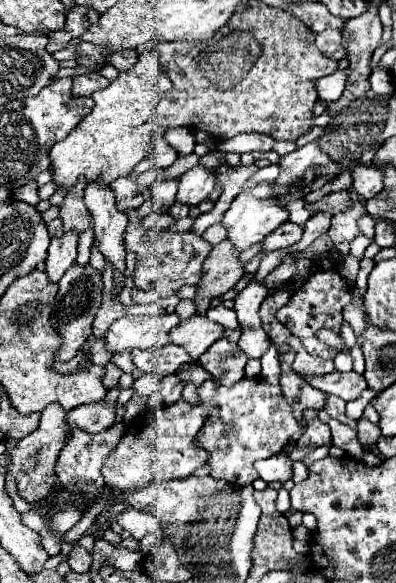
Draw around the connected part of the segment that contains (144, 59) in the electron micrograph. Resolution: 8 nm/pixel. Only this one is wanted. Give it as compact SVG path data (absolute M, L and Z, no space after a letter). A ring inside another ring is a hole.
M143 52L143 54L139 54L139 60L131 70L121 72L119 78L115 82L111 82L107 88L91 94L91 98L93 98L91 112L71 130L71 134L67 134L67 138L55 142L49 150L51 176L53 176L55 186L63 188L67 192L81 176L87 180L87 184L97 182L97 180L101 184L111 184L113 180L117 180L121 176L129 176L133 166L147 156L147 150L151 146L151 134L159 128L157 116L155 116L155 108L161 100L159 94L165 94L169 90L171 90L171 82L163 74L163 92L161 92L161 70L159 70L159 62L157 62L157 54Z

